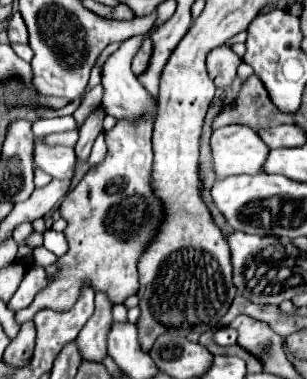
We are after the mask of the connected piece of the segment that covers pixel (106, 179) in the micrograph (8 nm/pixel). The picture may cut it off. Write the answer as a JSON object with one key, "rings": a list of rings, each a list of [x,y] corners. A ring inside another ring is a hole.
{"rings":[[[152,116],[142,122],[142,126],[126,126],[126,122],[118,122],[110,132],[106,132],[106,144],[108,144],[108,154],[104,162],[98,166],[90,166],[86,176],[66,194],[66,198],[60,204],[60,216],[68,222],[64,234],[68,238],[68,252],[58,258],[58,262],[46,270],[54,274],[54,280],[50,286],[46,286],[34,302],[16,312],[16,322],[24,324],[26,320],[32,320],[38,310],[54,310],[54,312],[66,312],[74,306],[78,300],[82,286],[90,284],[96,292],[106,294],[114,304],[122,304],[128,296],[138,292],[138,260],[150,246],[150,242],[156,238],[166,212],[162,200],[154,194],[154,188],[150,184],[150,172],[152,172]]]}

